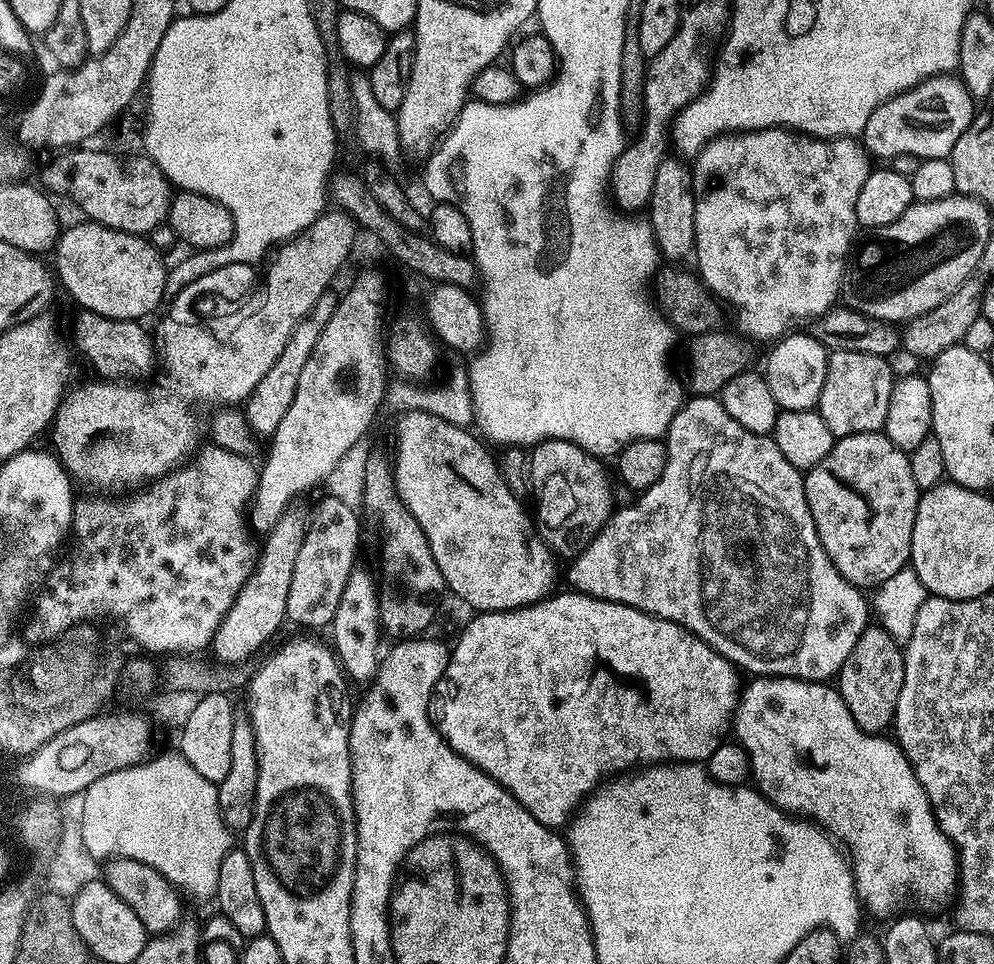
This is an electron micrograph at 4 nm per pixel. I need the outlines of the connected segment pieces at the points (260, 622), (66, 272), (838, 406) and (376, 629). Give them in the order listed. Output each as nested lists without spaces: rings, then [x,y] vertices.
[[[291,511],[283,512],[271,532],[263,537],[258,548],[256,569],[246,578],[242,590],[234,598],[230,610],[218,626],[210,645],[210,652],[217,661],[236,663],[249,660],[254,652],[263,646],[283,624],[286,624],[286,594],[290,592],[290,577],[294,574],[294,558],[302,550],[305,517],[291,516]]]
[[[95,222],[83,223],[76,224],[73,228],[65,227],[56,241],[54,272],[58,280],[60,275],[65,290],[80,303],[79,307],[83,311],[102,314],[106,318],[143,321],[144,316],[150,315],[159,306],[160,300],[165,299],[164,287],[170,272],[167,267],[164,269],[161,249],[155,248],[143,235],[119,232]]]
[[[850,350],[829,351],[818,411],[826,426],[830,426],[833,437],[881,431],[893,383],[894,377],[885,357]]]
[[[353,567],[352,573],[346,578],[346,588],[342,590],[342,602],[338,602],[338,610],[332,619],[331,632],[330,644],[343,671],[356,680],[371,681],[376,675],[378,653],[381,651],[380,636],[382,637],[378,580],[373,573],[371,576],[364,568]]]

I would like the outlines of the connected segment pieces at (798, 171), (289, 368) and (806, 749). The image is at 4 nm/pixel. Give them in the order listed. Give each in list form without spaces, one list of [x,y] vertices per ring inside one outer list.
[[[758,128],[754,132],[717,135],[716,139],[709,140],[703,148],[699,149],[695,156],[696,165],[693,163],[690,168],[692,193],[696,196],[694,202],[694,230],[696,231],[694,261],[696,260],[697,266],[700,267],[698,269],[700,279],[704,281],[712,295],[724,302],[729,300],[740,311],[736,316],[737,322],[740,323],[739,331],[753,341],[772,342],[785,335],[787,328],[784,327],[791,320],[796,320],[799,316],[815,318],[833,307],[842,292],[848,253],[858,236],[856,222],[858,190],[862,190],[862,182],[866,182],[870,171],[870,165],[868,165],[870,156],[863,143],[856,138],[822,140],[806,136],[803,132],[793,132],[791,128]]]
[[[332,290],[323,292],[318,302],[314,302],[310,311],[297,322],[294,330],[288,336],[286,346],[282,346],[282,354],[274,358],[274,366],[266,370],[266,376],[254,386],[252,395],[243,401],[242,411],[257,437],[272,437],[278,430],[278,422],[286,418],[286,410],[290,410],[290,402],[294,402],[294,390],[298,390],[298,378],[302,375],[310,354],[314,354],[314,346],[318,346],[318,338],[322,330],[326,330],[326,322],[330,322],[330,314],[334,314],[336,309],[338,296],[334,292]]]
[[[760,676],[749,680],[752,681],[749,684],[747,681],[746,687],[740,694],[740,702],[736,705],[734,736],[736,732],[735,739],[744,747],[750,758],[750,766],[752,767],[750,780],[756,791],[763,794],[776,808],[781,808],[782,811],[797,818],[815,822],[832,837],[833,841],[843,845],[846,849],[847,859],[850,861],[856,895],[867,911],[869,908],[876,916],[892,918],[903,913],[907,909],[904,908],[907,904],[913,904],[914,907],[921,908],[921,910],[916,909],[921,913],[932,912],[936,907],[944,908],[948,903],[951,905],[958,892],[958,853],[956,846],[948,839],[948,835],[940,829],[940,823],[937,822],[936,815],[932,812],[932,803],[928,801],[926,790],[922,790],[922,782],[918,782],[916,769],[913,768],[912,763],[906,758],[906,754],[895,739],[888,737],[887,740],[887,735],[862,731],[854,722],[850,710],[846,710],[846,702],[840,696],[839,691],[827,683],[798,680],[794,676]]]

